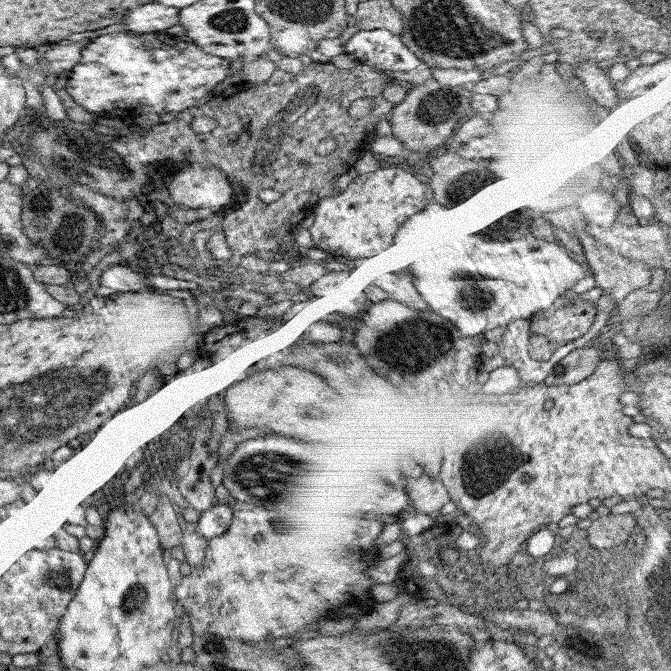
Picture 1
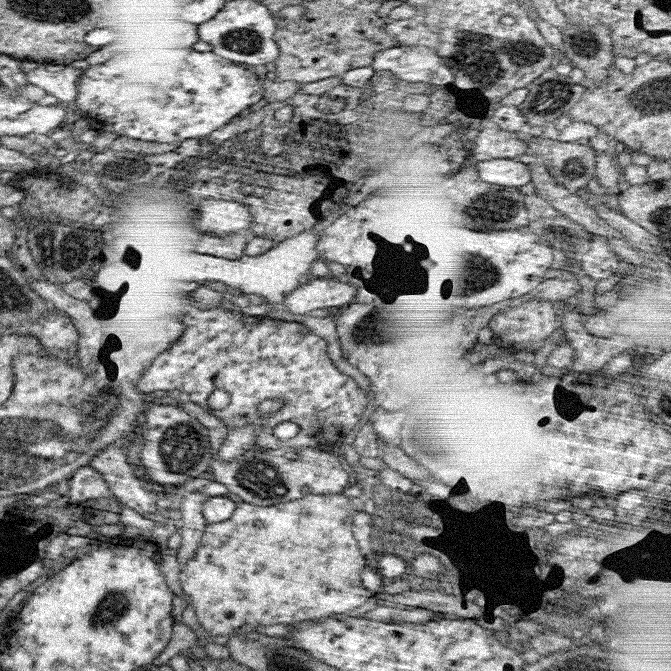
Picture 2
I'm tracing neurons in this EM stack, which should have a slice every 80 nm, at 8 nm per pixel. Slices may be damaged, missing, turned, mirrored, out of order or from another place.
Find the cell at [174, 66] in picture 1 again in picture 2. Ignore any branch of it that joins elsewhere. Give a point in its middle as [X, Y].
[173, 94]

